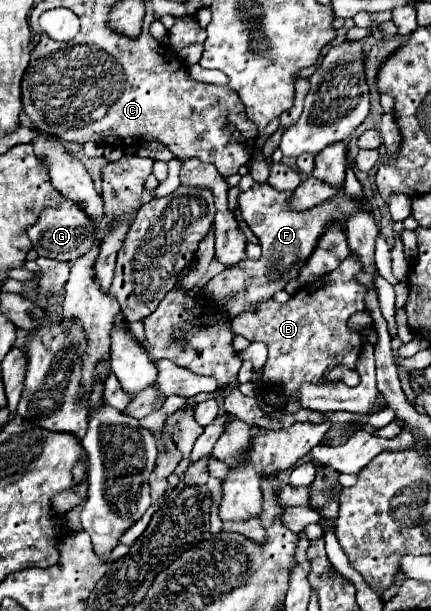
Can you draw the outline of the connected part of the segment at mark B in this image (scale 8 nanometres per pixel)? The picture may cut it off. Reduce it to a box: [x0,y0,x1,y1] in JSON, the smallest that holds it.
[232,256,366,412]

